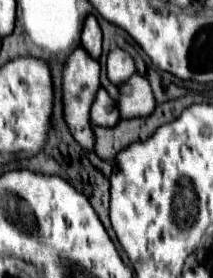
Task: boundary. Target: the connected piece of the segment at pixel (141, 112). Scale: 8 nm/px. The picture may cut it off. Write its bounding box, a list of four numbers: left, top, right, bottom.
[120,75,156,117]

